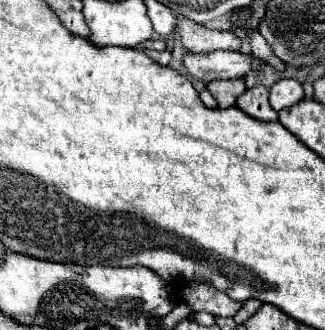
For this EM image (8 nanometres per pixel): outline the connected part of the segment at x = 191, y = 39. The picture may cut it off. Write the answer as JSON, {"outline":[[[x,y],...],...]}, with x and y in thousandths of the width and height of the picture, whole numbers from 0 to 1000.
{"outline":[[[548,55],[548,91],[560,109],[560,133],[597,164],[646,164],[665,152],[714,152],[732,158],[745,121],[695,91],[646,91],[578,55]]]}

